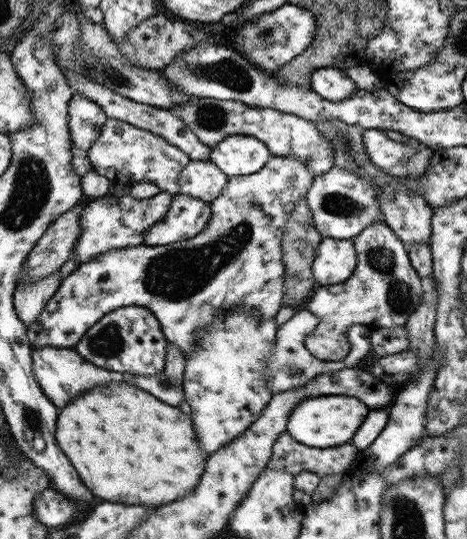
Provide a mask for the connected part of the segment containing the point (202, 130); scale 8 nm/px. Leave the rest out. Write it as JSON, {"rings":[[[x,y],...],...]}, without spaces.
{"rings":[[[189,97],[188,102],[181,103],[177,109],[170,109],[178,116],[198,139],[213,148],[225,137],[240,135],[257,137],[274,156],[292,156],[308,165],[311,172],[316,175],[326,173],[335,165],[334,150],[328,138],[315,126],[315,123],[292,114],[276,111],[270,108],[257,108],[239,101],[220,101]]]}

